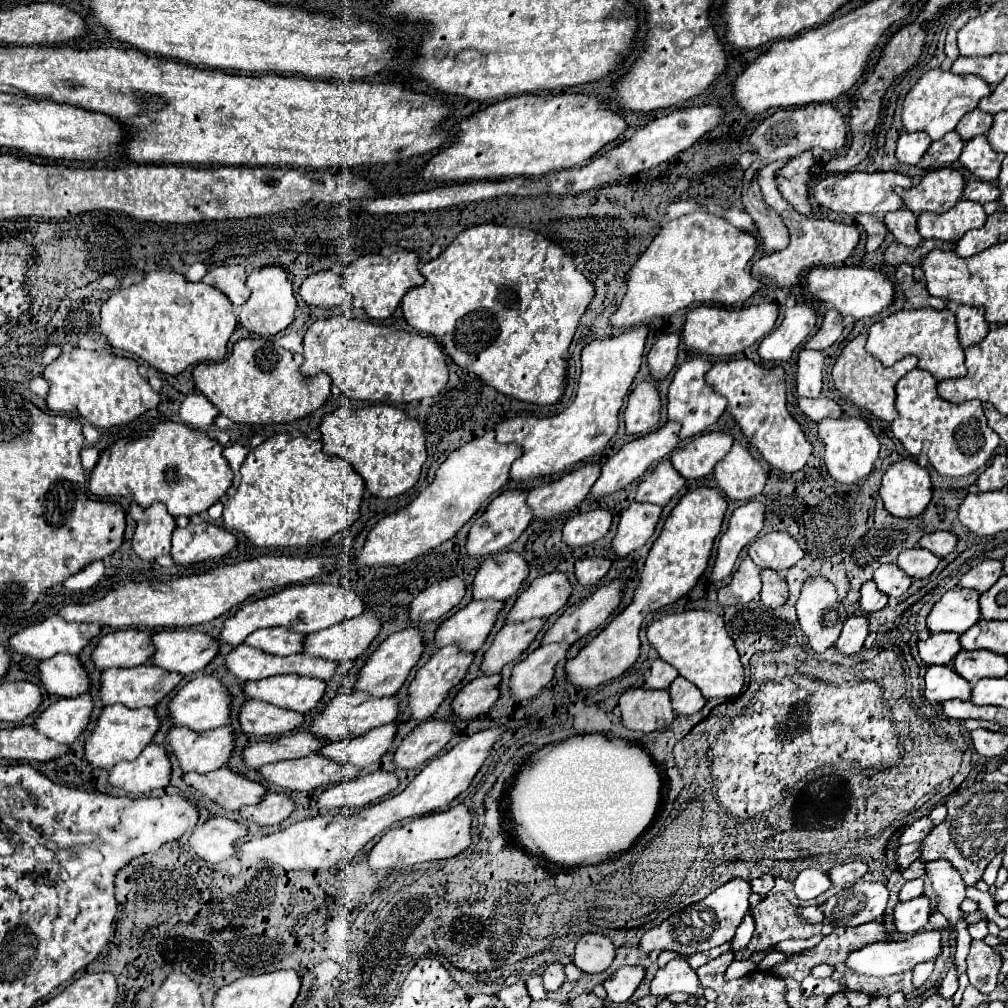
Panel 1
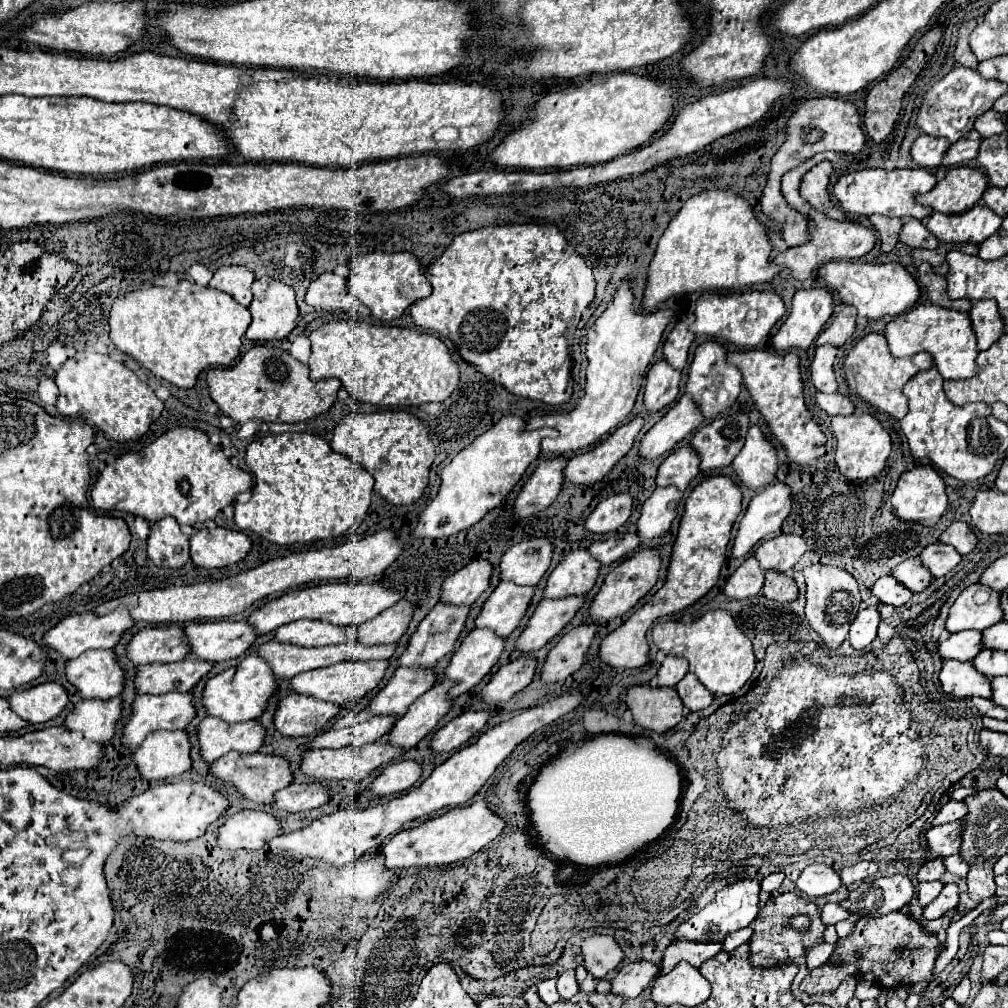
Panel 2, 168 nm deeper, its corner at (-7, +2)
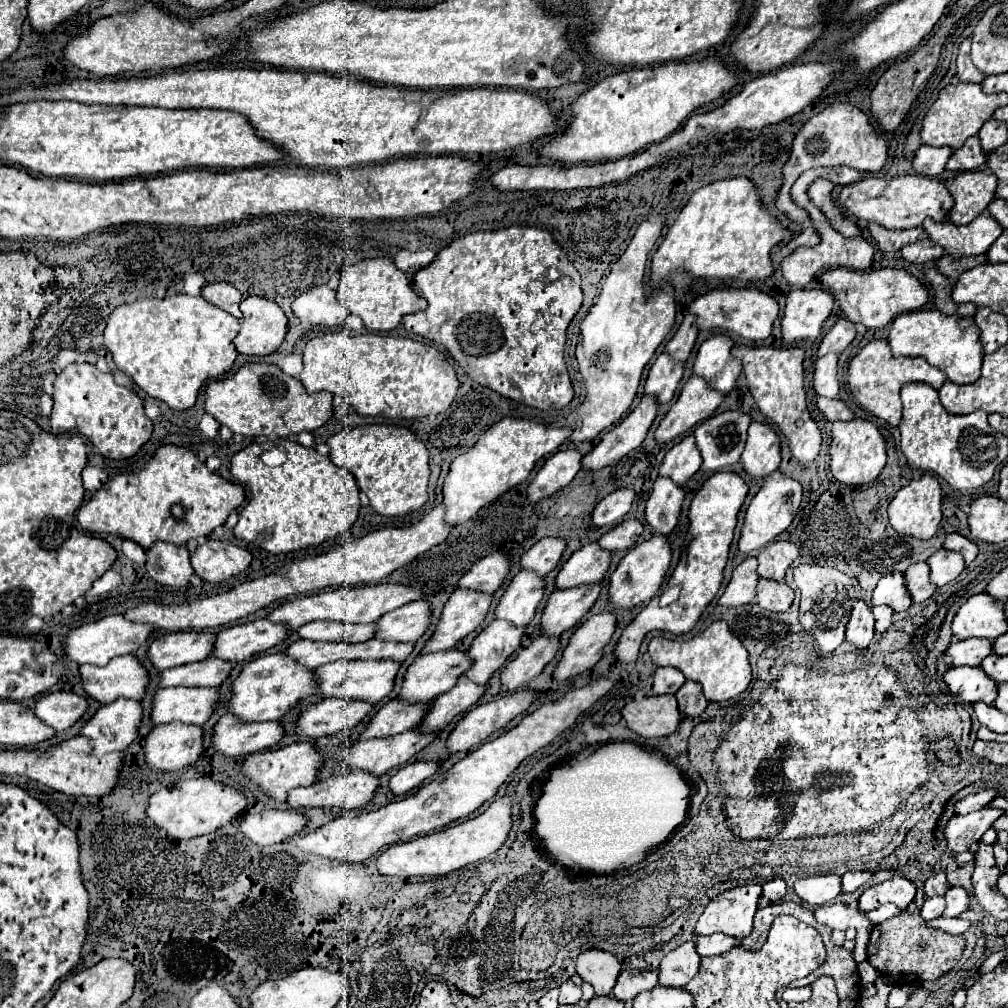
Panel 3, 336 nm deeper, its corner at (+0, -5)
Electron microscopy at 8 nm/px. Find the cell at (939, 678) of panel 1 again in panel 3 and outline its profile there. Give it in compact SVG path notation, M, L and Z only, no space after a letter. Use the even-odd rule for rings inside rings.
M972 666L948 668L948 672L944 674L944 682L956 700L970 704L972 702L992 704L998 690L996 684L980 668Z

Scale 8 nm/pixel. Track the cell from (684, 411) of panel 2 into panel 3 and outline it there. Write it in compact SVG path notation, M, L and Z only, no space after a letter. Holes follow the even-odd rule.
M690 376L678 400L672 404L668 414L658 424L654 432L656 444L672 442L674 438L682 436L686 430L708 420L722 400L724 396L714 388L710 388L702 378Z

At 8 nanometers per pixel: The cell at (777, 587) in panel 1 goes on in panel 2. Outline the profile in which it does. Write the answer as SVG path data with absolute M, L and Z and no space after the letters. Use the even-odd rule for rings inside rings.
M769 569L769 571L765 571L763 595L767 599L779 601L779 603L789 603L789 601L795 601L797 599L799 589L797 589L797 583L793 581L793 577Z

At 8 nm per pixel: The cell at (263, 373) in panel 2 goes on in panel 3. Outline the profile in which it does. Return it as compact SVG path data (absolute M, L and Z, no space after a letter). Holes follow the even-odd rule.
M250 362L228 378L208 382L204 408L234 434L250 438L274 434L278 438L288 438L292 434L320 428L332 416L332 394L308 394L300 380L284 374L278 366L266 362Z

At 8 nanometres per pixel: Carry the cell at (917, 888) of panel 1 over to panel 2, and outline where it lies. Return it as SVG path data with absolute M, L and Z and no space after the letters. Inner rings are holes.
M931 881L931 883L919 883L917 887L917 899L923 907L927 907L943 889L943 883L941 881Z

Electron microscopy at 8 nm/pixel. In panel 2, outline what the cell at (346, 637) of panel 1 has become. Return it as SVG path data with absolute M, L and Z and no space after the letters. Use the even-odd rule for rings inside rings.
M401 599L395 603L395 607L359 625L357 639L363 643L397 643L407 633L411 617L413 605L407 599Z

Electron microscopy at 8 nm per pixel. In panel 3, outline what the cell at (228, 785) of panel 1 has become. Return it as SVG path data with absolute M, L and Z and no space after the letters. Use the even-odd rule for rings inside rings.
M296 742L296 744L284 746L280 750L250 754L240 762L240 766L242 766L242 774L252 784L256 784L260 790L264 790L276 802L284 802L288 790L292 790L296 786L310 786L316 782L316 774L318 774L318 766L320 766L320 754L312 744Z

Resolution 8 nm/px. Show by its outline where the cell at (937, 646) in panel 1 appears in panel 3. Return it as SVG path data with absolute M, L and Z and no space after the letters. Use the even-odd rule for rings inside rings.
M984 638L954 640L946 654L952 658L952 666L980 666L980 662L992 652L992 642Z

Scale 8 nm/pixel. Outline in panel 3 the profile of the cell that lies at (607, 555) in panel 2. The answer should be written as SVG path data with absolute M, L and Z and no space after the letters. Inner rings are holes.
M626 520L626 522L618 524L614 530L606 532L606 534L598 540L598 544L600 544L602 550L608 550L610 554L614 554L614 552L632 548L632 546L638 542L642 530L644 530L644 528L642 528L642 524L640 524L638 520Z

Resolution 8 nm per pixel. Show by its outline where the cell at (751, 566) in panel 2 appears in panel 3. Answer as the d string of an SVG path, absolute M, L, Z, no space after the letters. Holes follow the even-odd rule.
M746 558L740 566L736 566L724 594L718 600L720 606L728 606L728 608L742 606L742 604L750 604L754 600L756 582L760 578L756 572L756 566L758 566L756 558Z

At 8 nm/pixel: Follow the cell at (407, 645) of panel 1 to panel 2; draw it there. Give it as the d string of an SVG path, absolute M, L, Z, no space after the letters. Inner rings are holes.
M437 603L433 607L433 611L427 615L427 619L423 619L423 623L417 627L417 631L413 633L407 651L399 657L401 665L423 665L423 667L433 667L441 657L445 657L447 653L453 651L461 631L465 629L465 621L469 617L471 605L451 605L451 603Z

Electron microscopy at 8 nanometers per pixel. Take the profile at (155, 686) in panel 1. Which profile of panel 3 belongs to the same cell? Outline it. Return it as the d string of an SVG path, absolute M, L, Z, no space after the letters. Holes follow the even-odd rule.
M214 656L200 660L196 664L184 664L180 668L168 668L160 672L158 688L170 686L190 686L190 688L208 688L220 686L232 670L230 662L222 662Z

